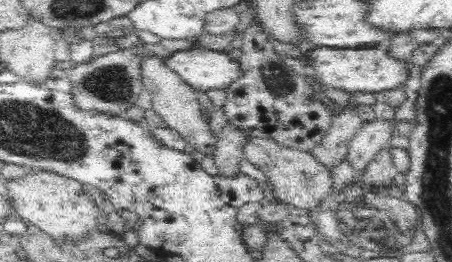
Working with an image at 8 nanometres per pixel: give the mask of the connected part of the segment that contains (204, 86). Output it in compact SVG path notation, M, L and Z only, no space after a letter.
M195 46L170 52L162 58L162 63L165 68L176 74L181 82L196 92L200 90L205 92L211 88L223 88L238 75L238 63L230 59L228 54Z

